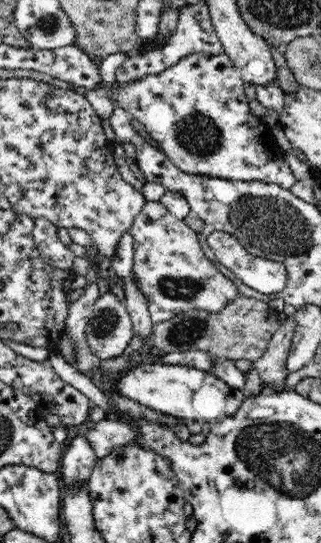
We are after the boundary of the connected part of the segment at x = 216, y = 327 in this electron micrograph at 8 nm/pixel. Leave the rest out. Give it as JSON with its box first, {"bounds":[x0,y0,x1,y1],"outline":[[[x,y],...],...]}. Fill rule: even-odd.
{"bounds":[152,293,279,362],"outline":[[[239,293],[220,312],[208,312],[202,308],[192,308],[188,312],[172,317],[170,320],[160,321],[158,324],[153,323],[152,340],[154,340],[155,352],[161,355],[194,350],[206,351],[218,359],[224,358],[236,361],[243,358],[253,362],[258,360],[267,351],[268,343],[276,332],[279,323],[278,313],[268,307],[268,303]]]}

